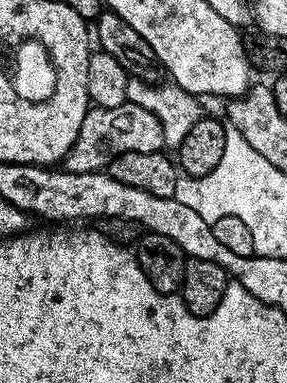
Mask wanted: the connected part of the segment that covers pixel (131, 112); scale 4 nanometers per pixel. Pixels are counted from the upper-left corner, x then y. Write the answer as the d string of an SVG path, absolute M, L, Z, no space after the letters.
M129 103L111 109L91 107L84 115L84 123L80 123L80 135L76 135L76 143L66 156L64 168L68 173L100 173L120 155L157 153L164 143L160 119L144 107Z

